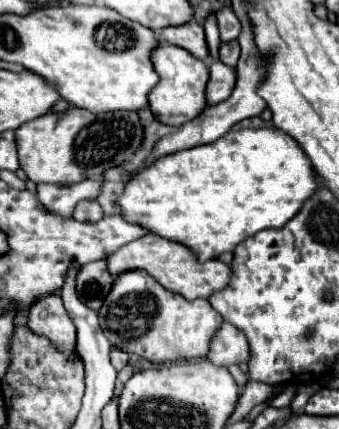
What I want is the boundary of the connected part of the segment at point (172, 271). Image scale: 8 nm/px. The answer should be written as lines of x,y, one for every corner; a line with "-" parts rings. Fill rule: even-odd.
151,233
147,237
135,239
127,245
123,245
121,249
117,249
113,255
107,257
109,263
109,273
113,277
125,273
125,271
135,271
135,269
143,269
147,271
151,277
155,277
163,287
173,289
175,293
181,293
185,299
197,299
197,297
209,297
221,289
225,289
225,285
229,283
231,277
231,265
219,261
219,259
209,259
205,263
197,261
197,257
193,257
193,253
189,253
189,249
185,249
185,245
177,245
177,241
161,241
161,237
153,237

